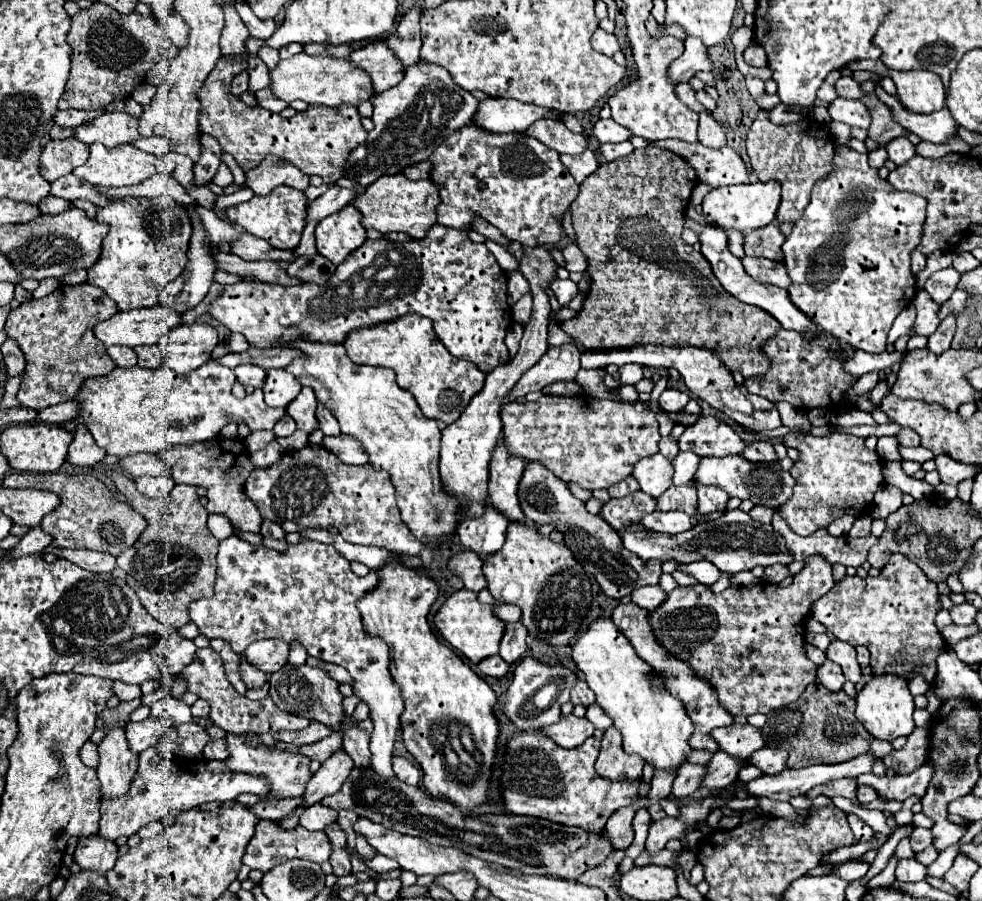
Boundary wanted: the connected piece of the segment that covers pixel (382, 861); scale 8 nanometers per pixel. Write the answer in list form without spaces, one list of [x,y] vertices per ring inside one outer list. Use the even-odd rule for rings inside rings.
[[[375,855],[371,861],[367,861],[369,869],[373,869],[375,873],[383,873],[383,871],[393,871],[399,869],[399,863],[395,863],[395,859],[387,859],[385,855]]]

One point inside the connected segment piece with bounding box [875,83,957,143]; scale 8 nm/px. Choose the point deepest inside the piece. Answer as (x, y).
(937, 127)

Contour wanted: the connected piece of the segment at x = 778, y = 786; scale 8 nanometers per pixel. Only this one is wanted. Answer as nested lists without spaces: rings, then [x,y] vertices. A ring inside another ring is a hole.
[[[865,753],[865,755],[859,755],[851,761],[843,761],[843,763],[835,763],[835,765],[811,765],[811,767],[803,767],[803,769],[785,769],[779,775],[763,775],[763,777],[751,781],[751,783],[745,783],[745,789],[747,789],[749,795],[755,795],[755,797],[767,797],[767,799],[773,799],[773,801],[789,801],[791,797],[805,795],[815,785],[833,781],[833,779],[857,777],[861,773],[869,773],[873,761],[875,761],[875,757]]]

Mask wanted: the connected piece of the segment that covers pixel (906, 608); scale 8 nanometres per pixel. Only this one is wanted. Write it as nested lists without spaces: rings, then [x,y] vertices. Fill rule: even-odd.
[[[899,553],[891,557],[887,567],[877,577],[867,579],[861,579],[859,575],[845,577],[841,583],[835,583],[835,587],[827,595],[823,595],[817,603],[813,603],[815,621],[823,623],[829,633],[851,645],[865,645],[871,651],[873,675],[893,673],[909,681],[915,679],[917,675],[923,675],[929,683],[933,683],[937,675],[937,657],[947,649],[947,643],[935,625],[935,615],[939,611],[941,603],[937,585],[931,583],[913,561],[909,561],[905,555]]]

